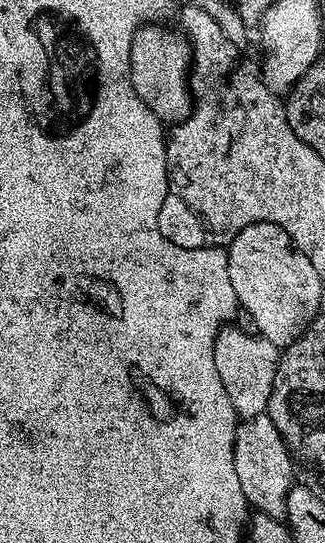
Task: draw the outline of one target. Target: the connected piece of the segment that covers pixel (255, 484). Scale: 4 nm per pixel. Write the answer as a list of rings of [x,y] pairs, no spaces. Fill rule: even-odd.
[[[261,414],[241,424],[234,438],[236,477],[240,477],[240,489],[244,489],[247,504],[255,512],[262,512],[279,521],[286,517],[286,498],[295,486],[292,452],[286,440],[276,429],[269,415]]]

